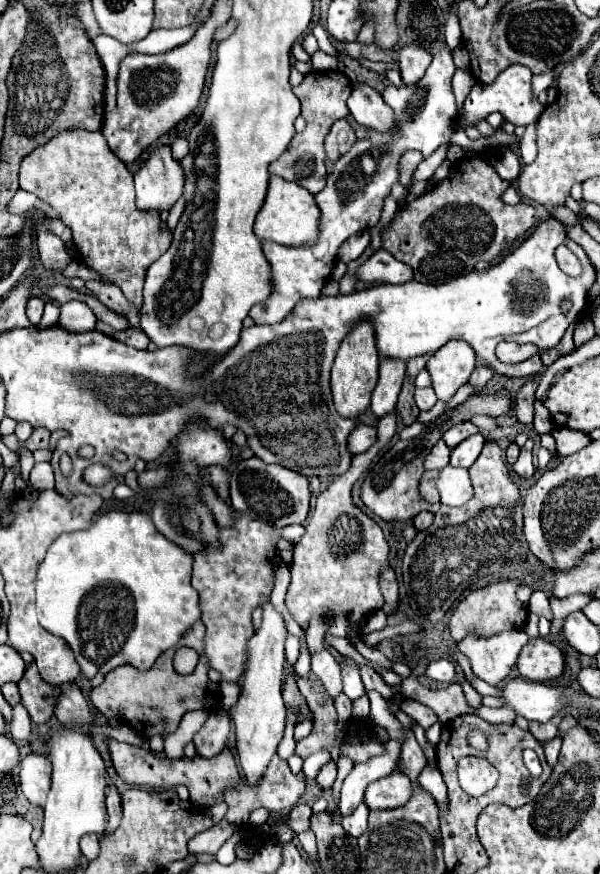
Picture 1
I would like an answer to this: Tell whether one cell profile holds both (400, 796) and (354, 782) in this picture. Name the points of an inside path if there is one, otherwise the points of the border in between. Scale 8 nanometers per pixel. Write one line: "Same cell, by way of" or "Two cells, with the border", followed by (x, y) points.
Two cells, with the border (364, 802), (365, 791), (371, 783), (374, 783), (375, 781), (382, 779), (383, 777), (388, 777), (391, 773), (394, 773), (396, 770), (399, 769)

